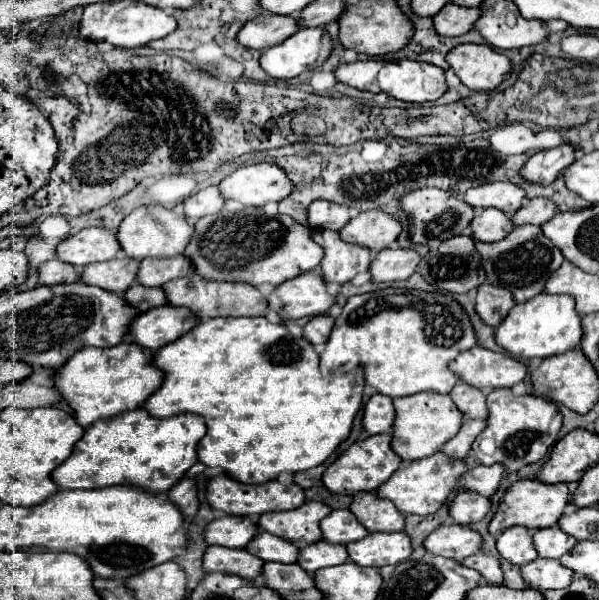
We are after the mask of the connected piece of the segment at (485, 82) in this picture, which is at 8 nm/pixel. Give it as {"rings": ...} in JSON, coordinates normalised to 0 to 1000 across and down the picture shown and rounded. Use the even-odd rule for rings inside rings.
{"rings":[[[765,75],[745,92],[745,102],[788,152],[828,148],[838,138],[841,122],[851,118],[851,98],[818,75]]]}

